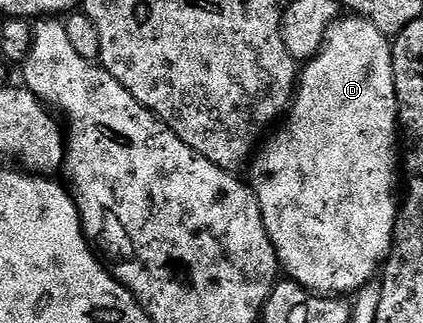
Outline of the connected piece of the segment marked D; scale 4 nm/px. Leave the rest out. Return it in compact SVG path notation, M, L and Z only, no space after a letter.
M362 17L339 18L328 31L327 39L323 42L319 54L302 68L297 79L297 90L292 98L290 108L282 120L282 123L284 122L283 128L275 136L272 134L266 140L266 143L268 142L267 148L265 148L265 143L265 146L254 156L253 162L250 164L249 172L251 171L252 179L250 182L252 184L259 183L257 198L261 217L275 246L279 266L285 275L287 271L286 278L290 282L298 283L309 293L328 297L354 296L380 274L387 256L391 254L391 248L395 242L395 221L399 218L401 206L400 200L398 198L395 200L395 182L398 179L400 182L401 179L401 132L399 130L399 102L397 101L395 74L393 73L392 46L392 40L383 35L381 29L377 29L377 25L373 25L367 19Z

